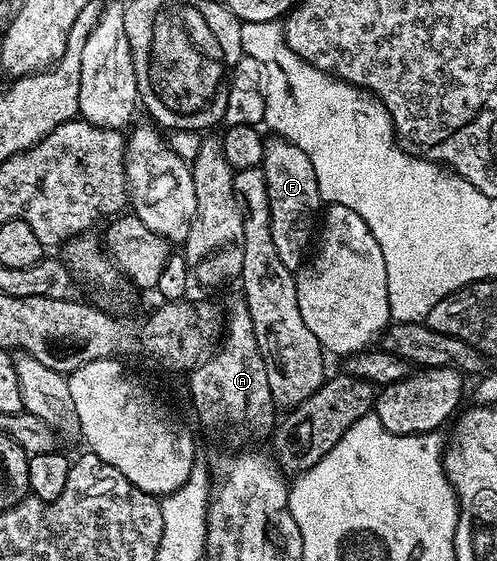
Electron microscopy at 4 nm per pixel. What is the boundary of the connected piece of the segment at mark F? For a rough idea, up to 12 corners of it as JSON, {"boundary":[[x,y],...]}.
{"boundary":[[266,142],[271,241],[296,272],[322,206],[303,149]]}

